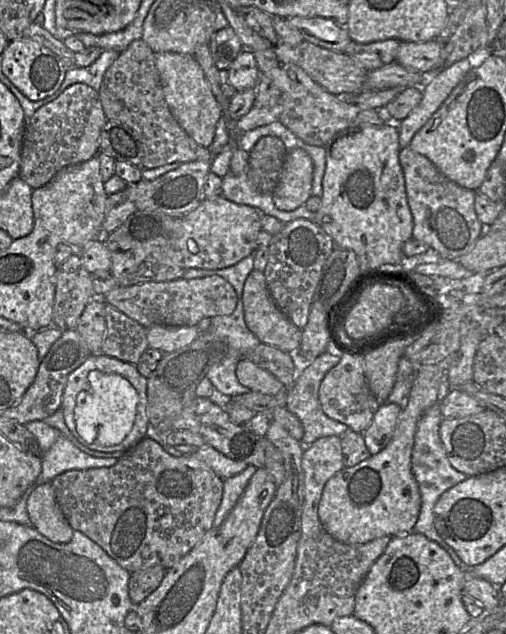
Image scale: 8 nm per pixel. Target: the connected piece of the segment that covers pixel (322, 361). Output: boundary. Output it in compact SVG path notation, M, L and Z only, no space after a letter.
M327 352L318 356L305 370L298 373L294 385L288 389L286 408L301 422L304 430L301 443L310 446L317 439L327 436L341 437L349 427L343 423L329 418L322 410L319 402L319 388L325 375L335 367L341 358Z

